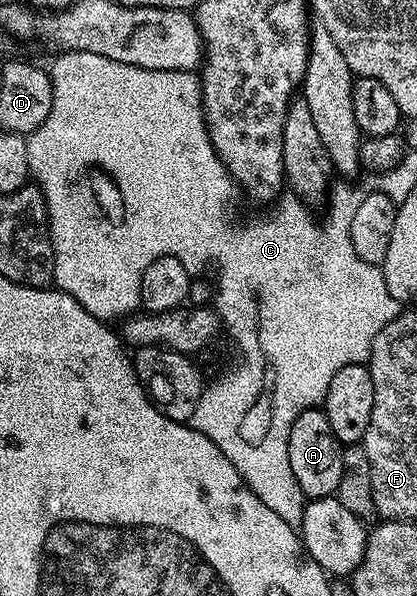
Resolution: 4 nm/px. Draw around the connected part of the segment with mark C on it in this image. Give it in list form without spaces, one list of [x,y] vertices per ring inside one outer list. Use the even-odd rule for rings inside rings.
[[[65,50],[51,67],[53,77],[53,101],[51,102],[51,114],[35,131],[30,132],[25,145],[27,146],[27,158],[29,159],[29,174],[32,183],[41,189],[45,195],[45,214],[49,218],[49,237],[53,243],[53,284],[58,292],[71,294],[75,302],[83,306],[95,318],[106,322],[113,322],[116,316],[128,318],[141,308],[141,283],[143,274],[155,258],[174,256],[183,262],[183,270],[189,272],[190,277],[197,278],[200,272],[210,268],[213,271],[212,283],[215,285],[215,295],[212,297],[212,307],[216,308],[221,317],[222,325],[237,339],[237,352],[241,360],[237,360],[213,385],[202,387],[199,406],[195,406],[191,426],[199,430],[199,434],[207,434],[223,454],[227,454],[227,462],[239,470],[244,478],[245,485],[263,502],[270,510],[275,510],[283,522],[297,526],[300,525],[307,497],[303,490],[299,490],[299,482],[295,482],[295,474],[291,474],[291,458],[287,458],[287,446],[291,438],[291,426],[303,410],[321,408],[327,398],[327,386],[331,386],[331,378],[343,366],[368,363],[371,346],[379,330],[393,321],[401,311],[401,305],[389,302],[390,291],[387,290],[386,279],[383,278],[381,269],[376,264],[365,263],[357,254],[351,244],[350,228],[351,218],[355,210],[359,210],[359,202],[363,202],[365,192],[357,189],[353,182],[337,182],[332,185],[327,197],[329,213],[321,220],[313,224],[313,216],[310,205],[304,200],[292,195],[285,194],[276,201],[274,210],[270,216],[257,216],[242,226],[237,221],[237,196],[239,197],[238,185],[234,184],[233,177],[226,170],[224,162],[217,156],[213,143],[209,137],[209,131],[205,125],[205,108],[201,104],[201,81],[193,72],[176,72],[175,70],[147,70],[137,64],[124,64],[115,62],[112,56],[103,54],[91,54],[90,52],[74,52]]]

